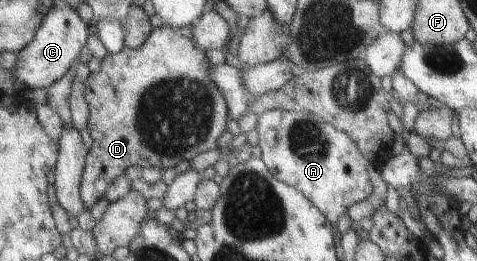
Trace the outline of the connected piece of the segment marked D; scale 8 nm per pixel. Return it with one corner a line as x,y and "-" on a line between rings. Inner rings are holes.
163,25
163,27
156,27
152,36
148,38
148,42
140,48
134,49
130,47
124,48
122,52
112,54
103,60
103,65
99,72
92,73
86,83
86,96
91,108
91,114
89,120
89,132
93,137
93,145
90,148
88,155
86,174
84,174
84,180
82,181
82,198
88,209
94,208
102,198
106,198
111,186
126,174
130,173
133,167
140,168
161,168
167,170
168,168
176,168
178,164
186,160
192,160
196,158
202,152
208,152
218,148
218,138
228,131
228,118
231,115
231,107
228,104
227,95
220,90
220,86
216,86
216,80
212,78
212,68
215,66
210,65
210,58
206,56
206,51
200,46
196,46
196,32
192,30
193,26
184,28
174,28
174,26

